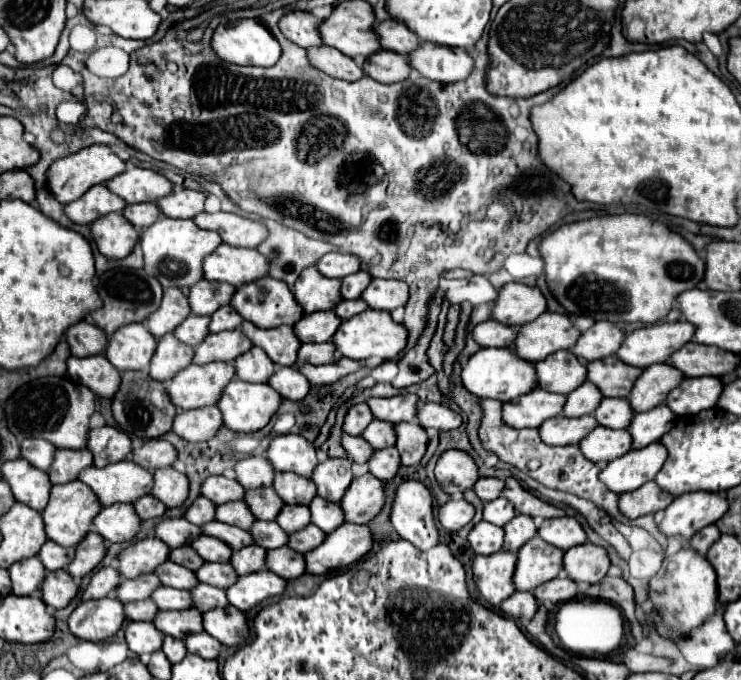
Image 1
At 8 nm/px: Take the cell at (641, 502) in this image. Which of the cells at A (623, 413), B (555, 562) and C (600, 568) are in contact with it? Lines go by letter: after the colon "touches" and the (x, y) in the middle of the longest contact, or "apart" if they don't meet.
A: apart
B: apart
C: apart

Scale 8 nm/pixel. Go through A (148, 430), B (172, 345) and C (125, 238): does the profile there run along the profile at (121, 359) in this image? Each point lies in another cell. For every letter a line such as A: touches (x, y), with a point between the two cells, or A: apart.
A: touches (134, 369)
B: touches (152, 354)
C: apart

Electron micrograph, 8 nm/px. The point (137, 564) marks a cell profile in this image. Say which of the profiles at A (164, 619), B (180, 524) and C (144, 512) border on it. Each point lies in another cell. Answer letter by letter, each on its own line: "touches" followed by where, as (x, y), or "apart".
A: apart
B: touches (162, 541)
C: apart

